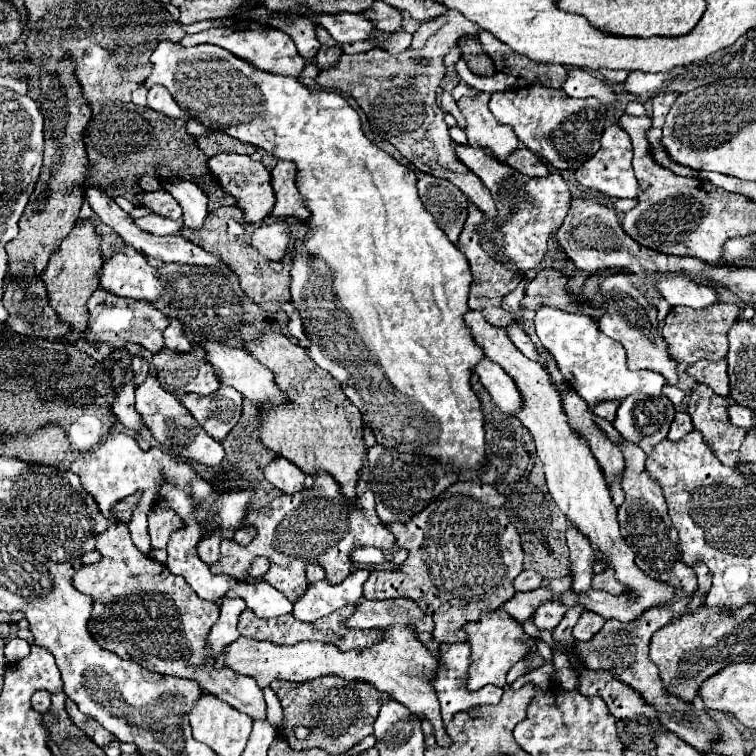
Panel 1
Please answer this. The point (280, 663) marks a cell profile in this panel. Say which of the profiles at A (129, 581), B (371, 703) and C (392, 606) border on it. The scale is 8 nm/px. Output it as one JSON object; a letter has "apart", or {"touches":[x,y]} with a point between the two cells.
{"A":{"touches":[245,675]},"B":{"touches":[337,675]},"C":{"touches":[399,623]}}

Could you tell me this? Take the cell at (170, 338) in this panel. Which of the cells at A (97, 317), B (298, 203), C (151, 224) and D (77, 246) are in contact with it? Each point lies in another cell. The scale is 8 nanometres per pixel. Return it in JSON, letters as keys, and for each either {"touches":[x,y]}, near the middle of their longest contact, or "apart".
{"A":{"touches":[163,332]},"B":"apart","C":"apart","D":"apart"}

